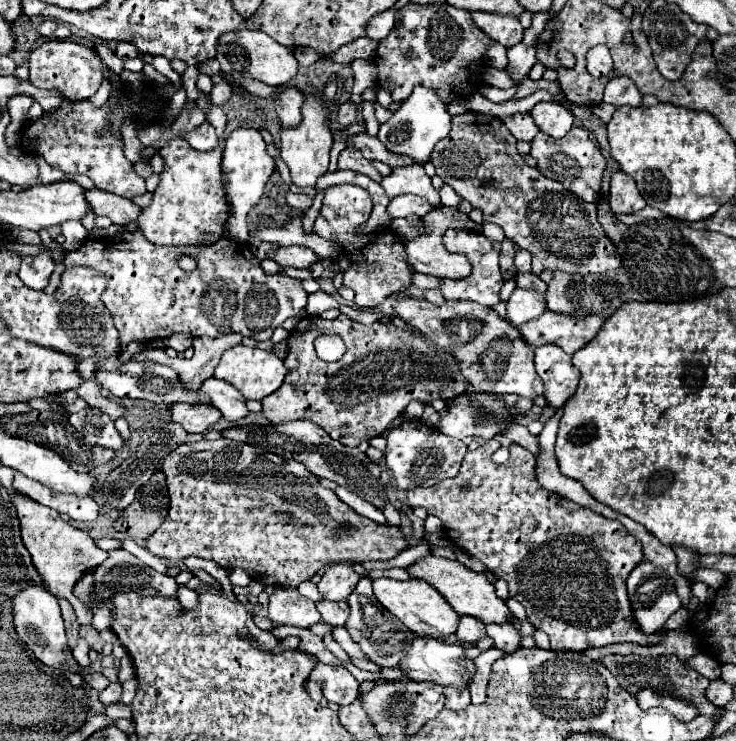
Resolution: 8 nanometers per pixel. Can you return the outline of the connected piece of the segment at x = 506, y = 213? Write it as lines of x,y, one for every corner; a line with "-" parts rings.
479,112
457,114
451,120
451,132
447,138
435,144
431,152
431,162
437,176
443,178
463,200
469,200
473,208
483,210
485,222
495,222
505,230
519,248
533,254
533,272
541,274
547,270
563,270
569,274
605,274
609,270
621,268
621,258
615,252
615,244
607,238
601,224
597,222
597,204
583,202
567,192
559,182
545,178
537,168
527,166
523,156
517,152
517,140
505,128
499,118
485,116

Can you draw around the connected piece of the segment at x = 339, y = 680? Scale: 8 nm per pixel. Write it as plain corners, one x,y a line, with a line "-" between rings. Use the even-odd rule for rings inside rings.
317,660
309,680
321,684
323,696
339,706
351,704
359,695
358,681
343,666
324,664

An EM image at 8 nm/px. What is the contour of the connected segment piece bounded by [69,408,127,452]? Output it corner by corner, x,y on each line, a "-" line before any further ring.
87,408
83,412
71,414
69,416
69,424
79,432
79,436
83,436
89,444
101,446
101,448
109,448
113,452
119,452
125,448
125,438
117,432
113,420
95,408

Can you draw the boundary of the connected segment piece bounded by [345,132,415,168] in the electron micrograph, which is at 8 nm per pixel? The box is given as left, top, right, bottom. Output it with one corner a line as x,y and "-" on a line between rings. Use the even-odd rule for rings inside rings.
367,132
347,136
345,146
351,146
351,144
355,144
367,160
381,160
381,162
389,164
391,168
399,168
399,166
407,166
407,164
415,162
411,158
403,158
403,156
395,156
395,154
387,152
387,148
375,136
369,136

